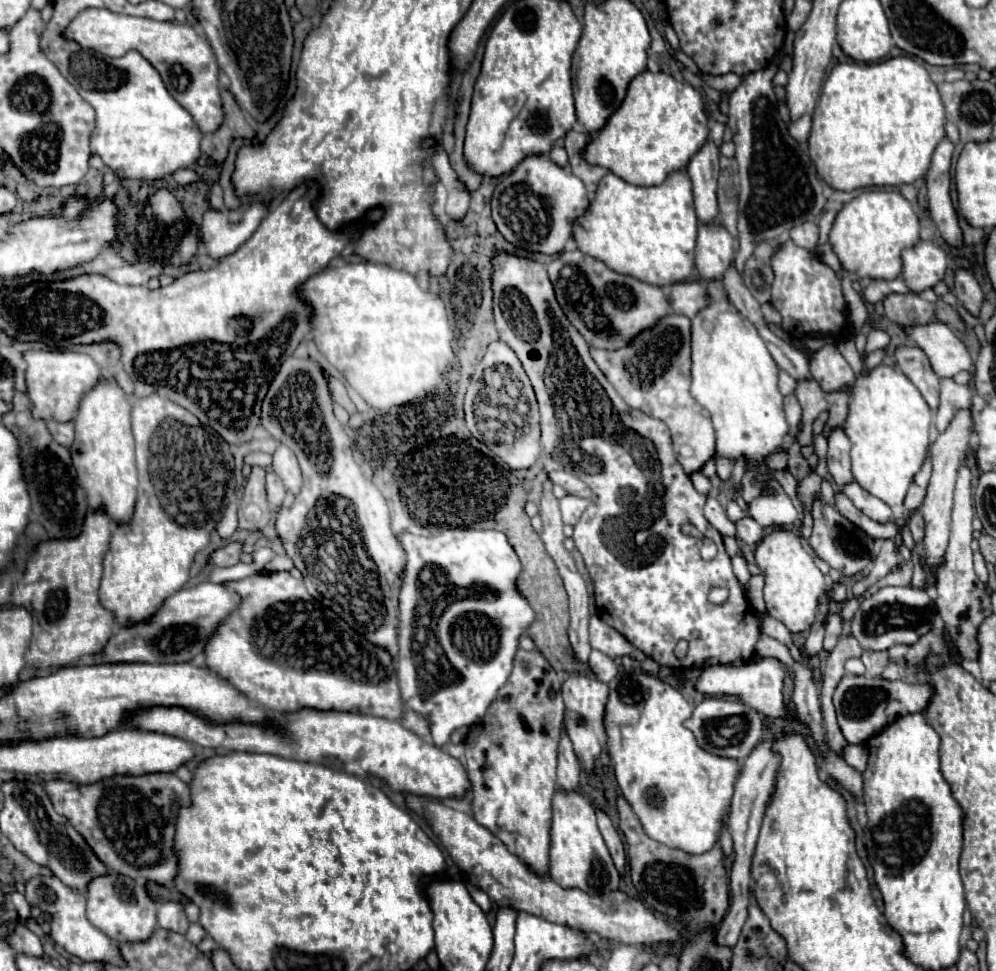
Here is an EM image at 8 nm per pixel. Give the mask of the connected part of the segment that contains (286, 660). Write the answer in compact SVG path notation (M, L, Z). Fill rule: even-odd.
M254 573L246 579L240 581L230 581L230 583L222 583L224 587L232 589L238 597L240 597L240 607L234 609L232 613L226 615L224 621L218 623L214 635L208 639L206 647L204 647L204 655L206 655L206 665L212 673L216 673L218 677L226 679L232 687L236 687L240 693L244 693L250 701L254 701L256 705L268 709L268 711L296 711L296 707L324 707L324 711L328 711L328 707L336 709L336 711L360 711L364 715L376 715L376 717L384 717L384 719L400 719L404 705L402 705L402 697L400 697L400 689L398 689L398 677L396 677L396 669L394 663L390 659L390 655L368 643L362 635L358 635L354 629L350 629L332 609L324 607L320 601L316 601L304 587L304 583L300 579L290 577L290 573Z

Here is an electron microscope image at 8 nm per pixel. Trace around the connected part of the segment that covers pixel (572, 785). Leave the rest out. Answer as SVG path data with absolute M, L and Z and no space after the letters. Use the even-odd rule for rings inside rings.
M562 731L560 745L558 745L558 785L564 789L576 789L578 775L580 775L580 765L576 761L576 755L572 751L572 743L566 731Z

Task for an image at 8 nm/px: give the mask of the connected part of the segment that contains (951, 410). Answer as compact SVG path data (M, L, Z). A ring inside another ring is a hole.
M942 379L940 407L936 411L936 429L942 433L960 409L970 409L970 399L972 399L972 391L966 385L958 385L952 379Z

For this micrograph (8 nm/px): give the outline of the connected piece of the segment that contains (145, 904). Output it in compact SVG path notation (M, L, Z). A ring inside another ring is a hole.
M108 873L94 877L86 887L88 897L88 921L100 929L104 935L108 935L114 941L144 941L152 935L156 927L156 903L148 897L144 885L130 885L126 877L120 875L120 887L118 887L118 875Z

